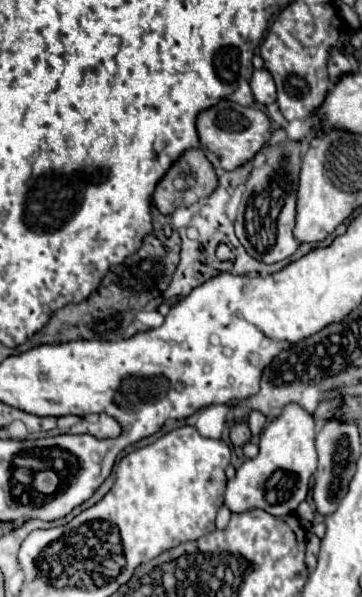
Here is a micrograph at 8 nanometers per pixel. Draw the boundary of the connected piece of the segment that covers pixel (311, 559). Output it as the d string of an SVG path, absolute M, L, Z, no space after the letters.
M308 533L308 541L306 541L306 567L308 567L308 571L312 571L316 567L318 551L320 551L320 539L314 537L314 533Z

